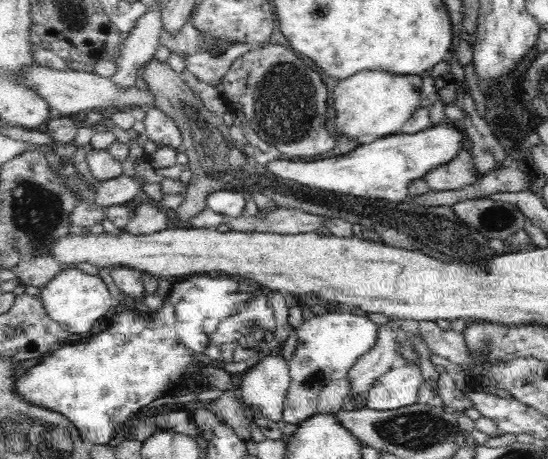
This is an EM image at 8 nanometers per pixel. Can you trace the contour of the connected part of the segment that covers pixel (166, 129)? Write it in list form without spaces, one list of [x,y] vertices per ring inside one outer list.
[[[150,107],[143,119],[145,134],[157,147],[181,150],[182,134],[176,122],[157,107]]]

